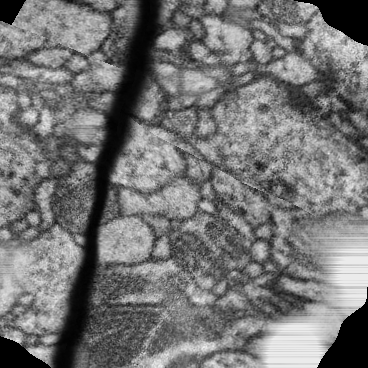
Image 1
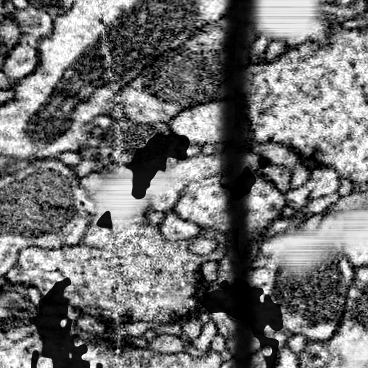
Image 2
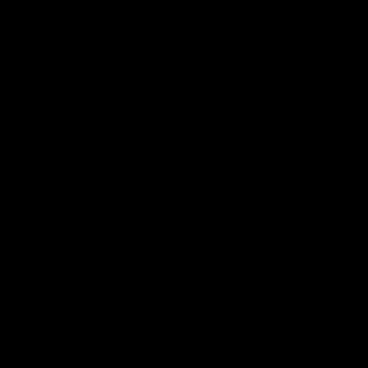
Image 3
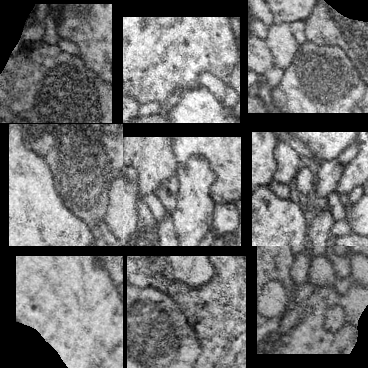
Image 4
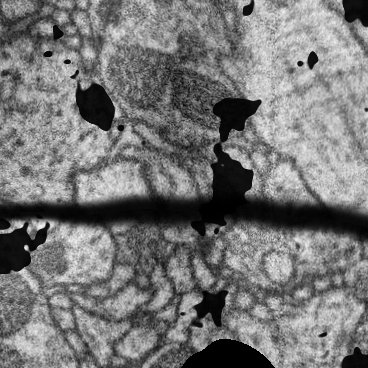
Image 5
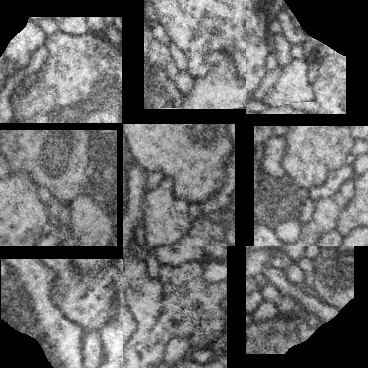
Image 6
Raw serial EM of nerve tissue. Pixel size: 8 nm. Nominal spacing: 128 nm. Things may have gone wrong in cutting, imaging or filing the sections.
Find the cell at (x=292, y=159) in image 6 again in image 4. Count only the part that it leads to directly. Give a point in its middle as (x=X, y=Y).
(x=319, y=91)

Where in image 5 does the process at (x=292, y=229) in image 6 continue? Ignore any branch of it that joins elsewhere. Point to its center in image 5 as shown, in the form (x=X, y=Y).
(x=162, y=293)

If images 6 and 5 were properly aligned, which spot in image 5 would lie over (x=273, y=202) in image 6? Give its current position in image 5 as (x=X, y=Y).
(x=145, y=230)

